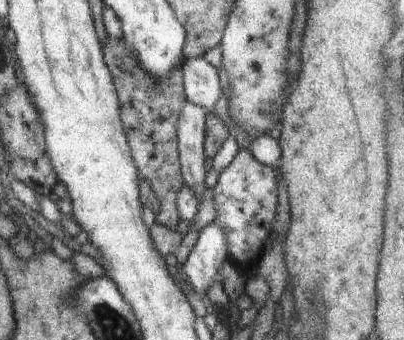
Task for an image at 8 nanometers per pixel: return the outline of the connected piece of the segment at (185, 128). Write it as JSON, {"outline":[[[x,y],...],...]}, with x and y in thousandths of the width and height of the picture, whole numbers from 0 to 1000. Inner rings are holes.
{"outline":[[[460,297],[441,347],[441,456],[453,541],[465,547],[498,594],[510,562],[505,456],[505,321]]]}

